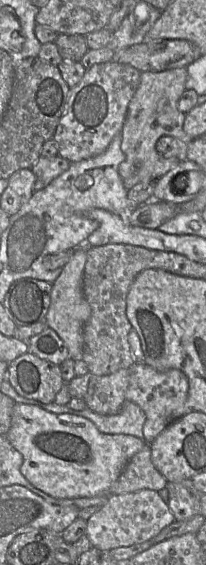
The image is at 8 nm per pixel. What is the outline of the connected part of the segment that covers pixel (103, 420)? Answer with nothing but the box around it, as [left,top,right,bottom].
[33,400,146,439]

